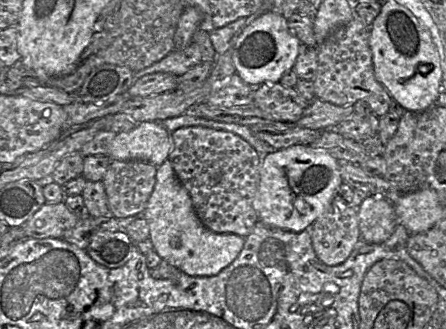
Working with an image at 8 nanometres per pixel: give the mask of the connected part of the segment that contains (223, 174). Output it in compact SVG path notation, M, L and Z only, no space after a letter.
M200 126L171 133L168 156L173 170L188 191L198 218L209 230L246 237L258 222L254 198L259 183L261 156L240 136Z

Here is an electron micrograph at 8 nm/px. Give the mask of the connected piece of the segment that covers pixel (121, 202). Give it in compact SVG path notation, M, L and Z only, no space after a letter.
M111 160L102 180L110 214L117 218L142 216L156 181L157 166L145 161Z

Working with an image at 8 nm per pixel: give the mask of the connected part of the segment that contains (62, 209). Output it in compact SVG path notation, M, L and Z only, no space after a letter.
M64 202L45 203L22 228L28 238L62 238L64 233L73 228L79 219Z

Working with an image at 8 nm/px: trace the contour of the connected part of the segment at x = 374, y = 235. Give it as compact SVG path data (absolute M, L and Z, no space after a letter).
M367 196L357 211L361 239L367 243L383 243L398 223L393 204L380 196Z

